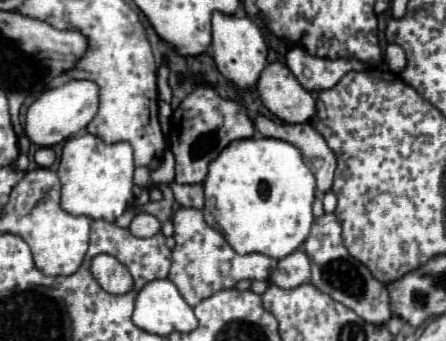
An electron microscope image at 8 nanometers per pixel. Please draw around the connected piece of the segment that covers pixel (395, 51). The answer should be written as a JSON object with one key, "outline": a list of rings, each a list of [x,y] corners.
{"outline":[[[390,44],[390,46],[386,48],[386,64],[388,64],[388,68],[390,68],[392,72],[404,70],[406,58],[404,58],[404,52],[402,52],[402,48],[400,48],[398,44]]]}

